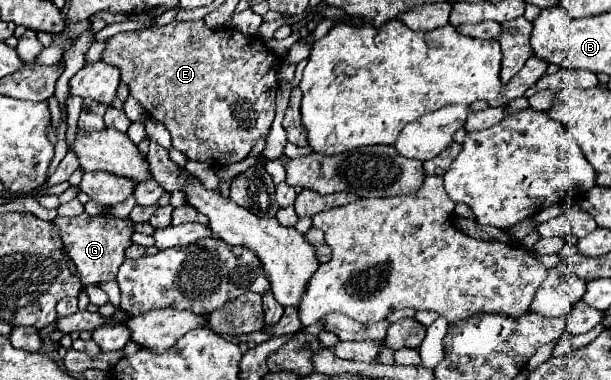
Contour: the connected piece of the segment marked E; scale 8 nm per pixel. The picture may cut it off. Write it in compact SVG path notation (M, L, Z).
M172 21L166 27L150 27L150 29L140 29L140 31L124 31L124 33L116 33L114 37L106 39L106 47L102 51L102 61L108 65L114 65L120 69L122 73L122 83L126 83L130 87L130 95L134 99L140 101L140 105L148 111L150 117L154 117L156 121L164 123L164 127L170 131L172 135L172 147L186 153L188 159L194 161L202 161L208 165L216 165L216 167L224 167L230 163L238 163L242 161L254 147L254 143L268 135L270 125L274 121L274 113L276 113L276 87L278 87L278 69L282 65L282 59L278 61L276 55L268 53L264 49L264 41L256 35L256 37L248 37L236 29L220 29L220 31L212 31L206 27L204 21Z

